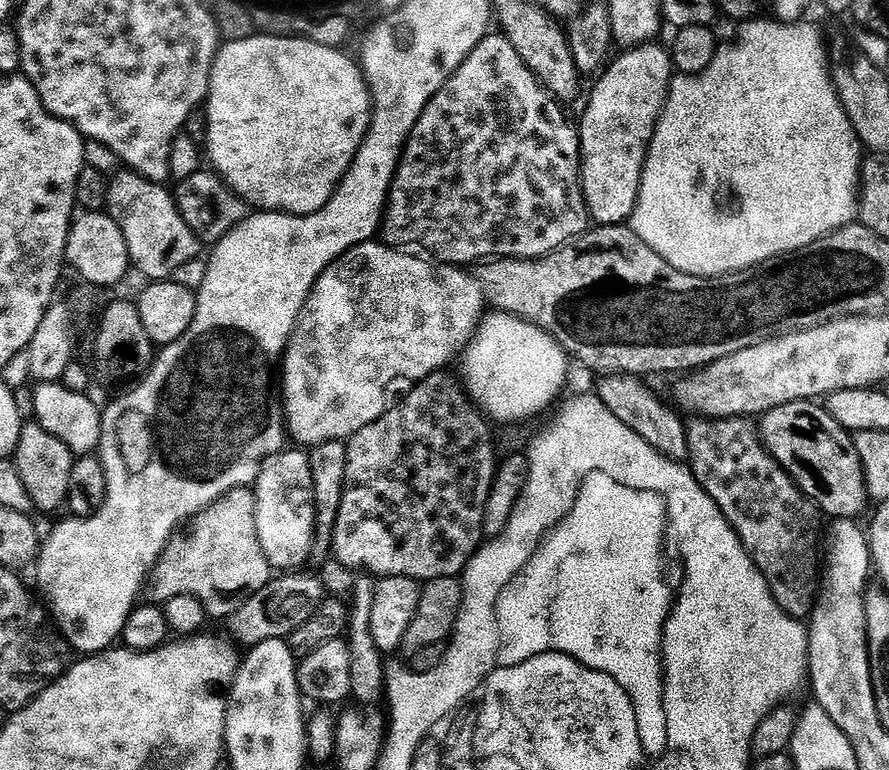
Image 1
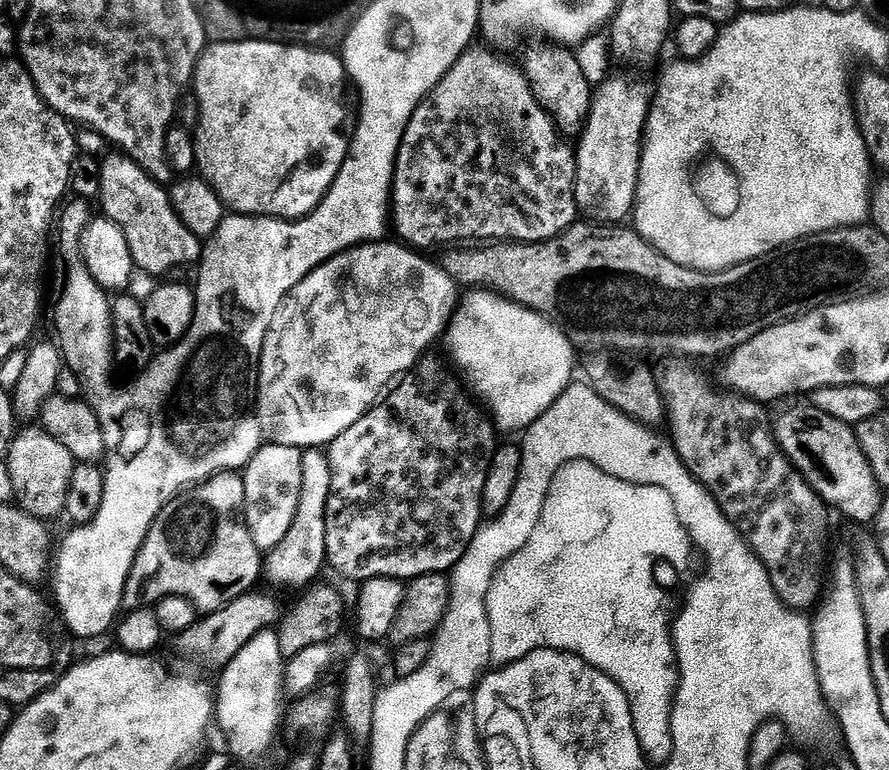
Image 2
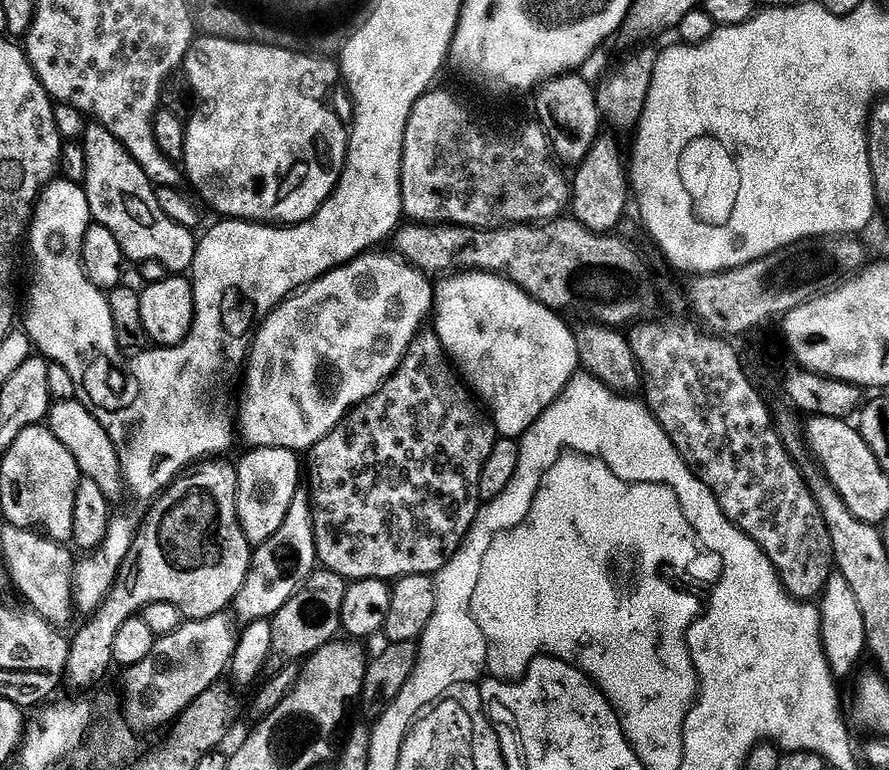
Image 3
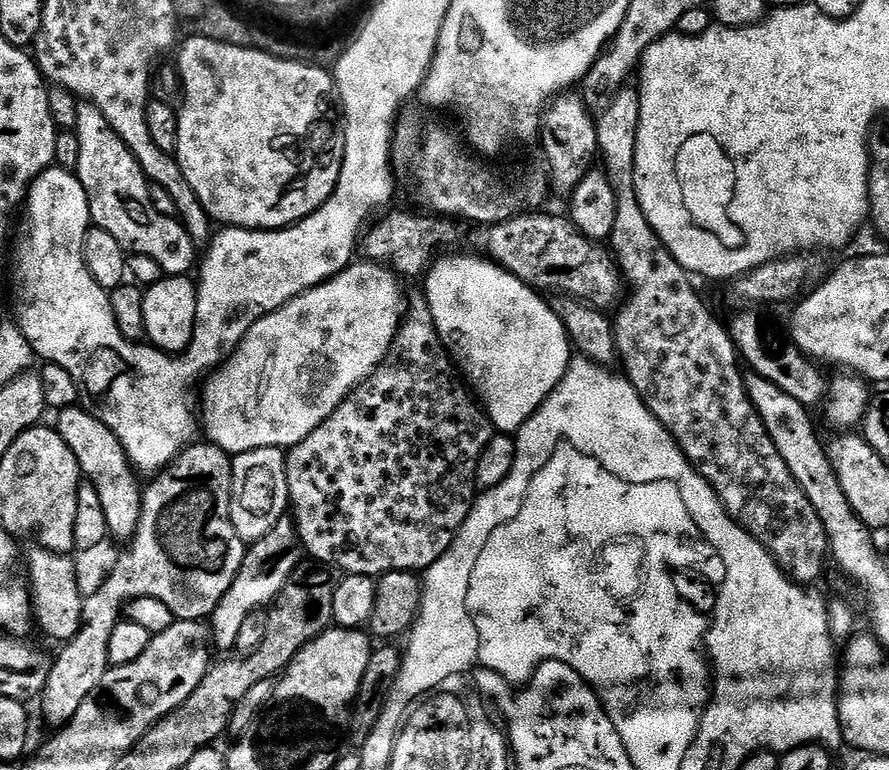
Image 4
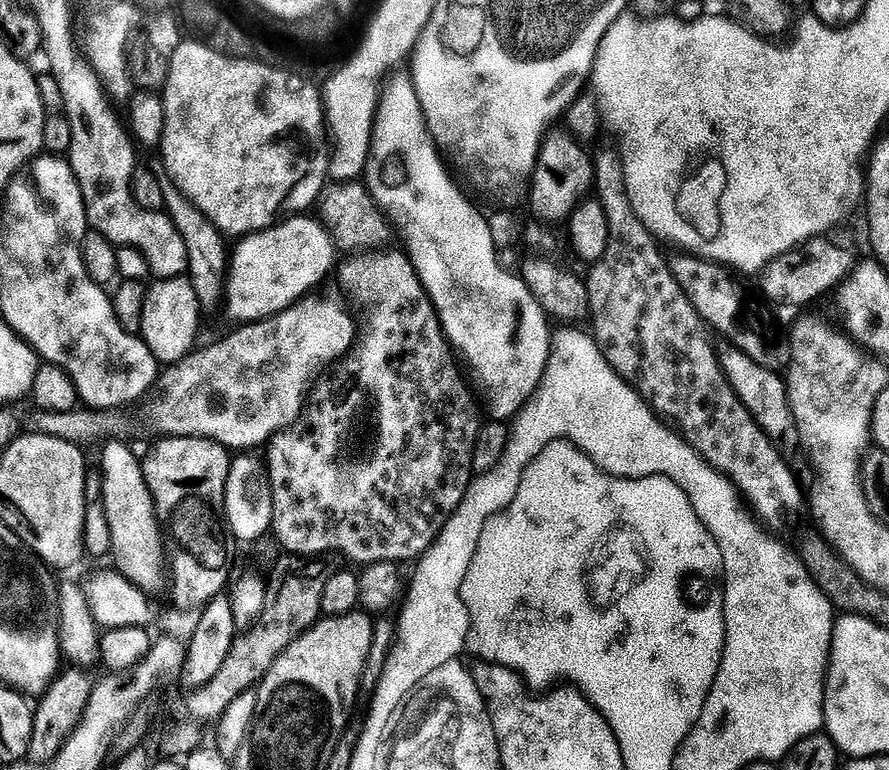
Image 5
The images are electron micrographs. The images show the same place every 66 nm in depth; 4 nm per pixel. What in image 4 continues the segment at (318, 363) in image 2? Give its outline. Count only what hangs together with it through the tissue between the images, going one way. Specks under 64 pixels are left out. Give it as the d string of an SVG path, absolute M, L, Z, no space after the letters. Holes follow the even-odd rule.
M353 262L337 276L330 277L317 288L309 288L301 296L295 296L289 304L283 304L278 310L263 316L260 326L266 328L268 322L268 350L260 344L260 354L268 352L268 360L264 360L264 366L270 372L266 394L256 394L256 398L248 402L248 410L242 414L222 414L222 440L215 444L229 454L259 448L291 450L310 434L314 434L314 430L318 430L318 426L322 426L322 422L326 422L326 418L330 418L330 414L338 410L340 403L359 384L375 374L392 351L392 344L406 315L404 288L399 279L401 277L391 267L383 264ZM267 416L280 416L280 424L256 424L256 417L264 420Z

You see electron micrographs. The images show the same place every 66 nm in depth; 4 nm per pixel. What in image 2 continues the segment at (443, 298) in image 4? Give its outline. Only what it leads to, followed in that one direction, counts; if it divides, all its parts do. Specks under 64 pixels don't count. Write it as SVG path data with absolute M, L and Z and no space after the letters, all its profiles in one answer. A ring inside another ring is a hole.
M472 290L467 294L465 300L463 297L455 305L448 322L448 352L464 371L467 387L486 408L488 403L487 411L495 427L501 433L523 433L573 383L572 371L578 368L577 353L563 330L548 317L487 290Z

